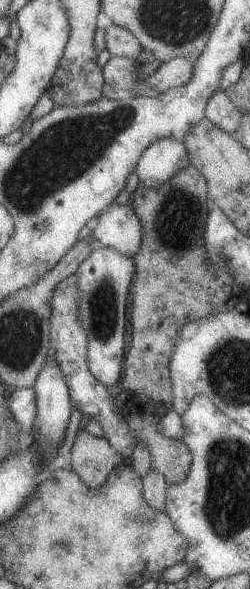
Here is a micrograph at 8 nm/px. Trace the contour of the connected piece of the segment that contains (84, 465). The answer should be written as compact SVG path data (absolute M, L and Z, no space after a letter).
M77 429L70 448L71 470L87 487L101 487L111 469L123 461L103 435L95 437L85 429Z

